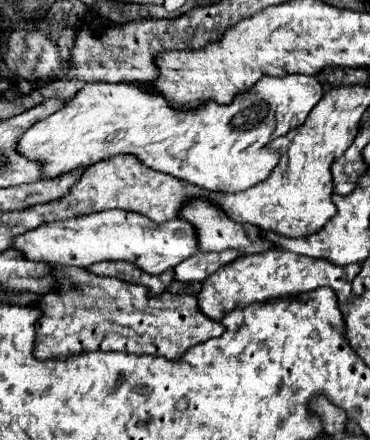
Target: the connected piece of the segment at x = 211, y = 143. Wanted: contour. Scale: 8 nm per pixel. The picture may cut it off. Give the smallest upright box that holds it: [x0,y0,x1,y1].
[20,75,324,193]

